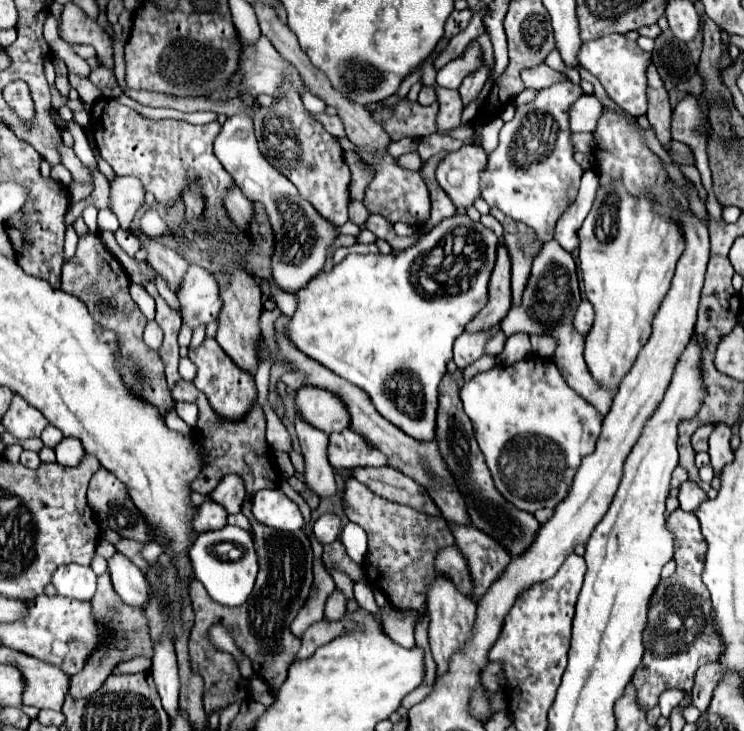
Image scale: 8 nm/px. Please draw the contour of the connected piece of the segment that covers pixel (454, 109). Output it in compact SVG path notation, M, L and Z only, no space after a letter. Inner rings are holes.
M435 88L437 90L437 100L441 102L441 110L437 116L439 132L441 130L453 130L461 126L461 112L463 112L463 100L457 90L445 90L445 88Z

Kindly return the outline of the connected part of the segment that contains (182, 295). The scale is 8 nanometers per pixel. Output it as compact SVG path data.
M191 264L179 282L177 300L181 320L191 330L213 322L221 310L219 290L213 274L197 264Z

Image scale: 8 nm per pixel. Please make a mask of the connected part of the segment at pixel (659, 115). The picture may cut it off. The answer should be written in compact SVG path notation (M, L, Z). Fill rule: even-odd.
M653 62L647 68L647 118L657 134L659 142L663 148L669 144L669 122L671 122L671 104L669 104L669 94L663 86L661 76L657 74L657 68Z

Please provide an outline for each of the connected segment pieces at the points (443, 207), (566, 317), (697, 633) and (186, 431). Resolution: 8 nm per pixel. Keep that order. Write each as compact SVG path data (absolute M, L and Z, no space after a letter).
M433 188L431 190L431 218L427 220L427 224L423 226L423 232L429 232L431 228L435 228L441 220L451 218L457 212L457 208L451 204L451 200L447 198L447 194L441 188Z
M557 240L545 242L539 254L533 260L531 276L527 280L521 304L513 304L513 308L507 312L507 316L501 320L501 330L505 336L523 332L523 334L537 334L537 336L551 336L557 342L557 350L553 354L555 366L563 374L565 382L581 394L587 402L591 402L603 416L609 412L611 402L613 402L613 390L603 388L589 372L587 362L583 358L583 346L585 346L585 336L575 332L573 326L573 316L575 308L579 306L581 294L579 294L579 284L577 284L577 272L575 272L575 260L573 256L563 250Z
M677 508L667 518L667 528L675 536L675 574L667 580L669 584L657 586L647 616L647 628L643 630L645 656L633 674L633 686L637 690L637 704L641 710L651 710L657 698L667 688L691 690L693 678L699 666L717 662L723 654L723 638L711 626L711 600L709 592L701 580L703 560L707 544L703 540L699 520L693 512L683 512Z
M171 410L171 412L167 414L165 424L167 424L171 430L175 430L175 432L179 432L179 434L183 434L183 436L191 436L191 432L193 432L193 428L189 428L189 426L175 414L175 410Z

